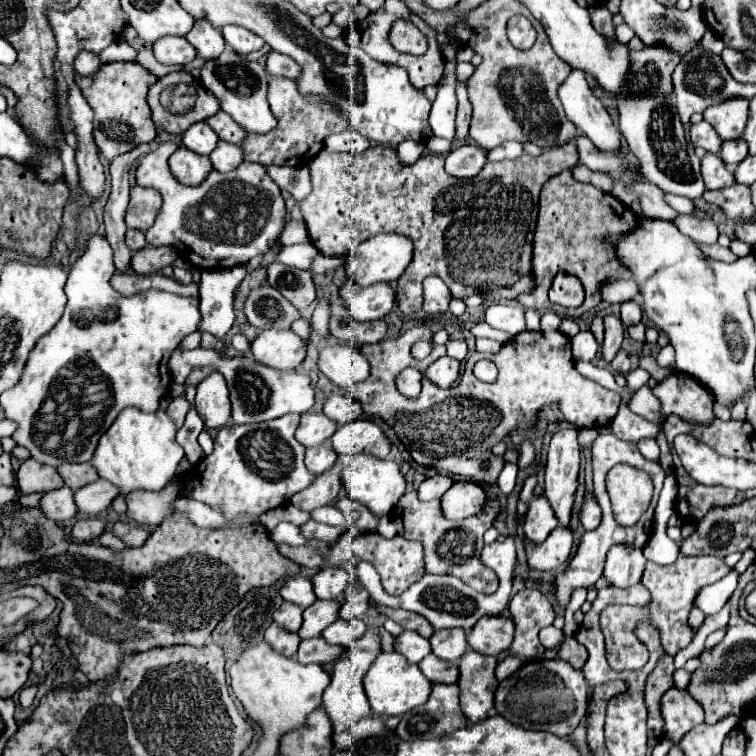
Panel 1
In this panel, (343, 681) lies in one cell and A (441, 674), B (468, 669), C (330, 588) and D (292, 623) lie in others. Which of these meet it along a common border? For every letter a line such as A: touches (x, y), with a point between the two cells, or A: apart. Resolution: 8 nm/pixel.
A: apart
B: apart
C: apart
D: apart

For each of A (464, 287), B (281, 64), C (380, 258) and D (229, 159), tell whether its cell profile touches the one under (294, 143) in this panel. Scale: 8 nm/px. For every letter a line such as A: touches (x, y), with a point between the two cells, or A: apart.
A: touches (315, 155)
B: touches (282, 77)
C: apart
D: touches (241, 152)

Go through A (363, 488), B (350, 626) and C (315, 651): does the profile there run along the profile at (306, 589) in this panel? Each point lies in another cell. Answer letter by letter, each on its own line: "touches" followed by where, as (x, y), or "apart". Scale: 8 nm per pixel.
A: apart
B: apart
C: apart

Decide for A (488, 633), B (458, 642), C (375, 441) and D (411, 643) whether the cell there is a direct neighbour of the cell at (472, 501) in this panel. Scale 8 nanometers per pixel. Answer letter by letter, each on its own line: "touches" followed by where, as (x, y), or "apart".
A: apart
B: apart
C: apart
D: apart

